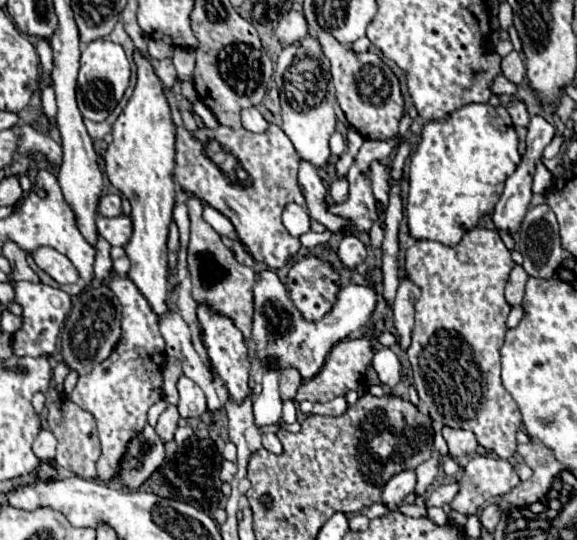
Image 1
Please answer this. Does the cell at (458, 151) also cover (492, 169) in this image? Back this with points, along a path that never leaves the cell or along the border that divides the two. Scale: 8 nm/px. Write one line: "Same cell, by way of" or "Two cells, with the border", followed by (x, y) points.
Same cell, by way of (473, 166)

